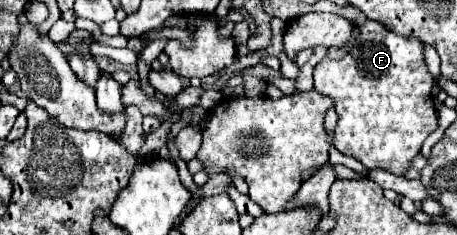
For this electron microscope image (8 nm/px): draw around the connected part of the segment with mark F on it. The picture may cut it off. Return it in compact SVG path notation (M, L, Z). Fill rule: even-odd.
M368 20L356 38L354 48L340 60L324 58L314 70L314 90L330 96L336 102L338 124L334 128L334 146L346 156L364 164L364 168L382 168L402 176L412 158L420 154L422 142L438 128L438 116L432 102L434 78L428 74L424 62L424 42L414 36L400 36L390 32L384 24Z

